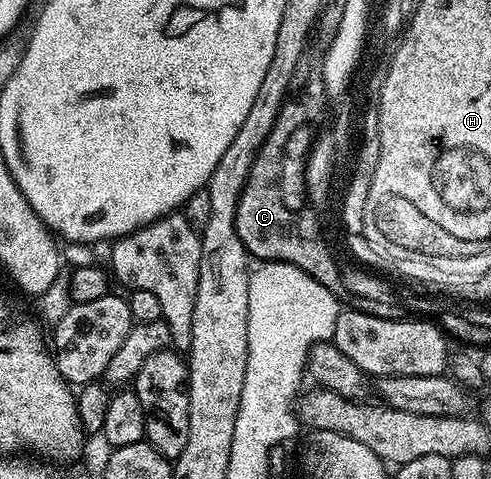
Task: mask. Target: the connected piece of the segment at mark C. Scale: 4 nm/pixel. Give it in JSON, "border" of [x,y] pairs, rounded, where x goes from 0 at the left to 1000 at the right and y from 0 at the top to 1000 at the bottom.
{"border":[[[644,157],[644,177],[648,177],[648,198],[644,198],[640,219],[623,223],[623,215],[615,215],[615,209],[601,200],[593,215],[576,217],[572,232],[566,234],[566,253],[554,265],[538,307],[530,307],[513,340],[513,357],[505,365],[497,399],[485,418],[481,482],[511,539],[527,537],[523,543],[534,549],[576,545],[589,553],[601,553],[611,557],[611,566],[635,574],[644,591],[652,591],[652,562],[664,566],[664,537],[670,528],[664,520],[656,520],[656,503],[640,503],[640,495],[623,486],[623,478],[631,478],[631,453],[623,453],[623,461],[615,461],[615,453],[599,453],[599,436],[607,436],[607,420],[615,420],[615,319],[623,319],[623,294],[642,294],[631,288],[631,278],[623,278],[623,261],[615,261],[615,253],[644,253],[656,261],[658,234],[668,228],[668,184],[654,159]]]}

